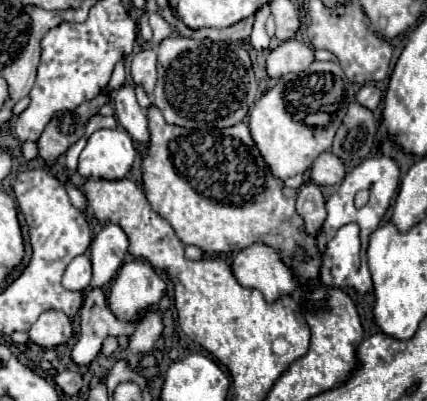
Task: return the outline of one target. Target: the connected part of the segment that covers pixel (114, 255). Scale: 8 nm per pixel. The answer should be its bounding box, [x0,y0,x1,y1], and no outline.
[90,224,128,286]

